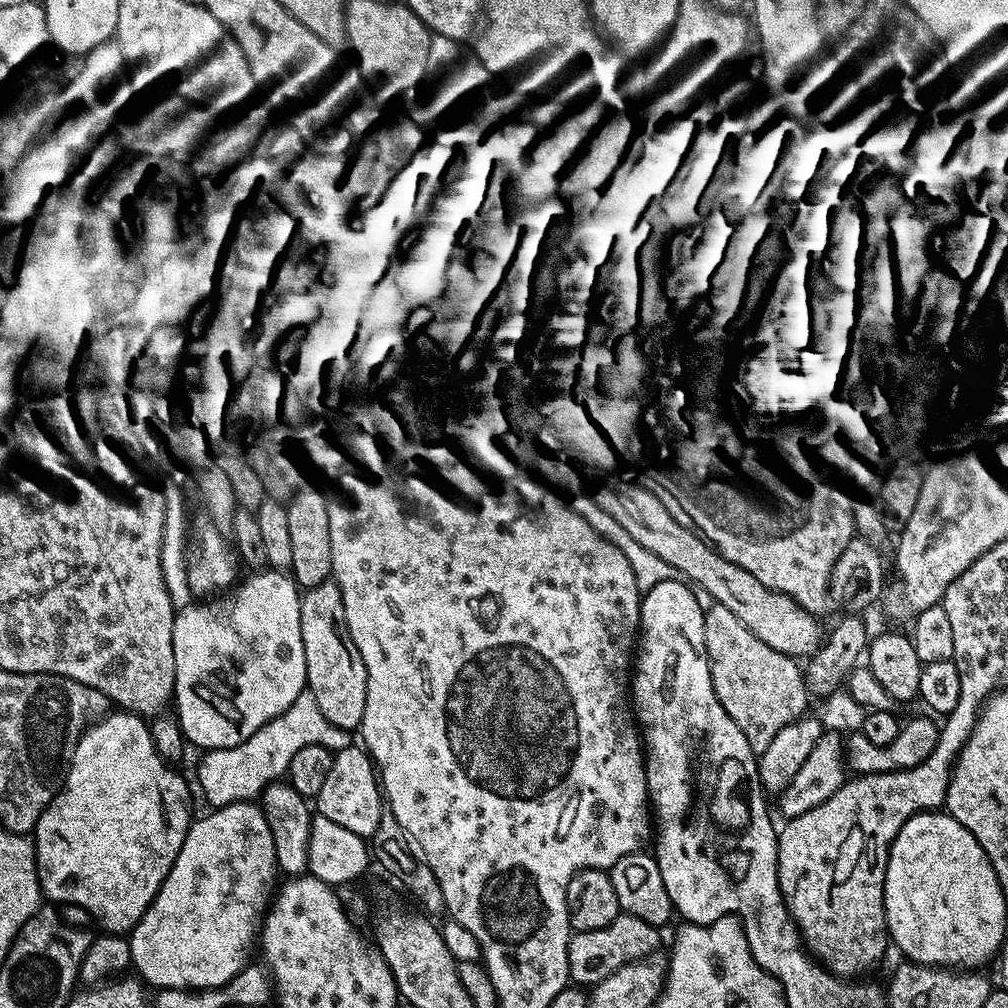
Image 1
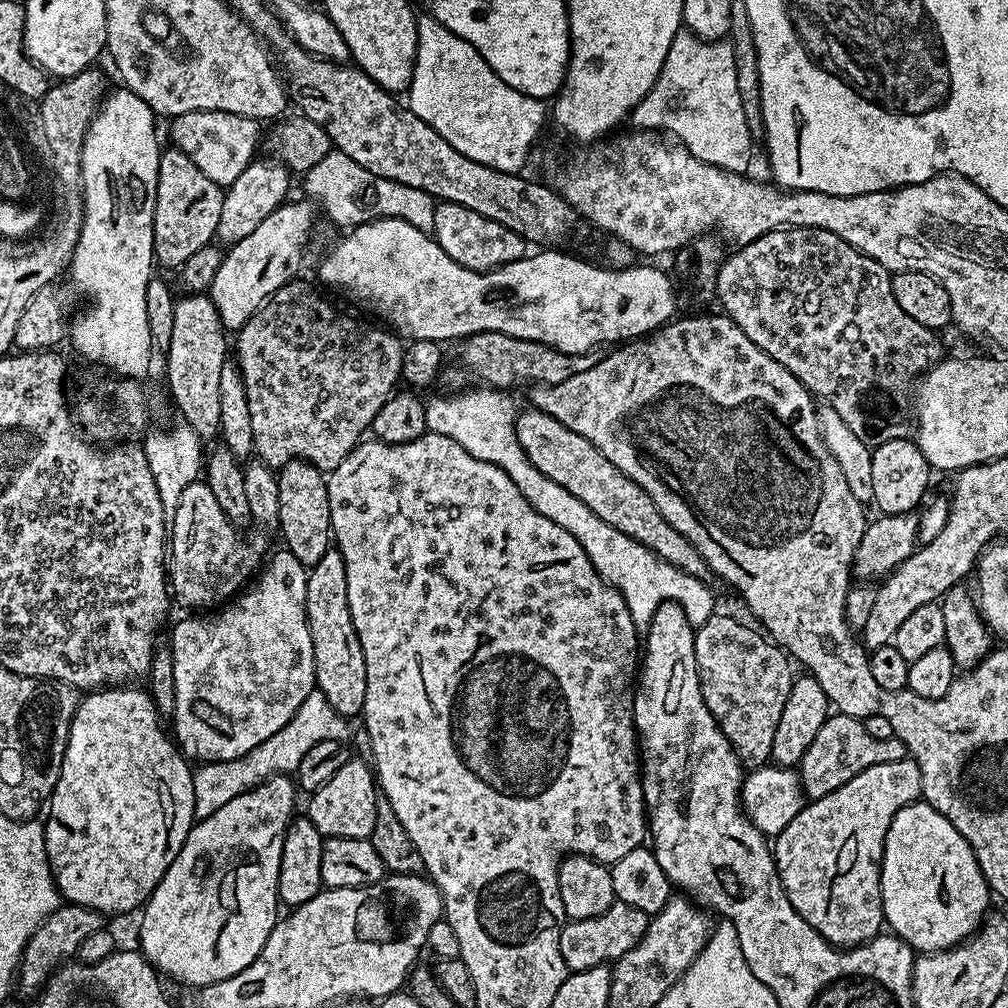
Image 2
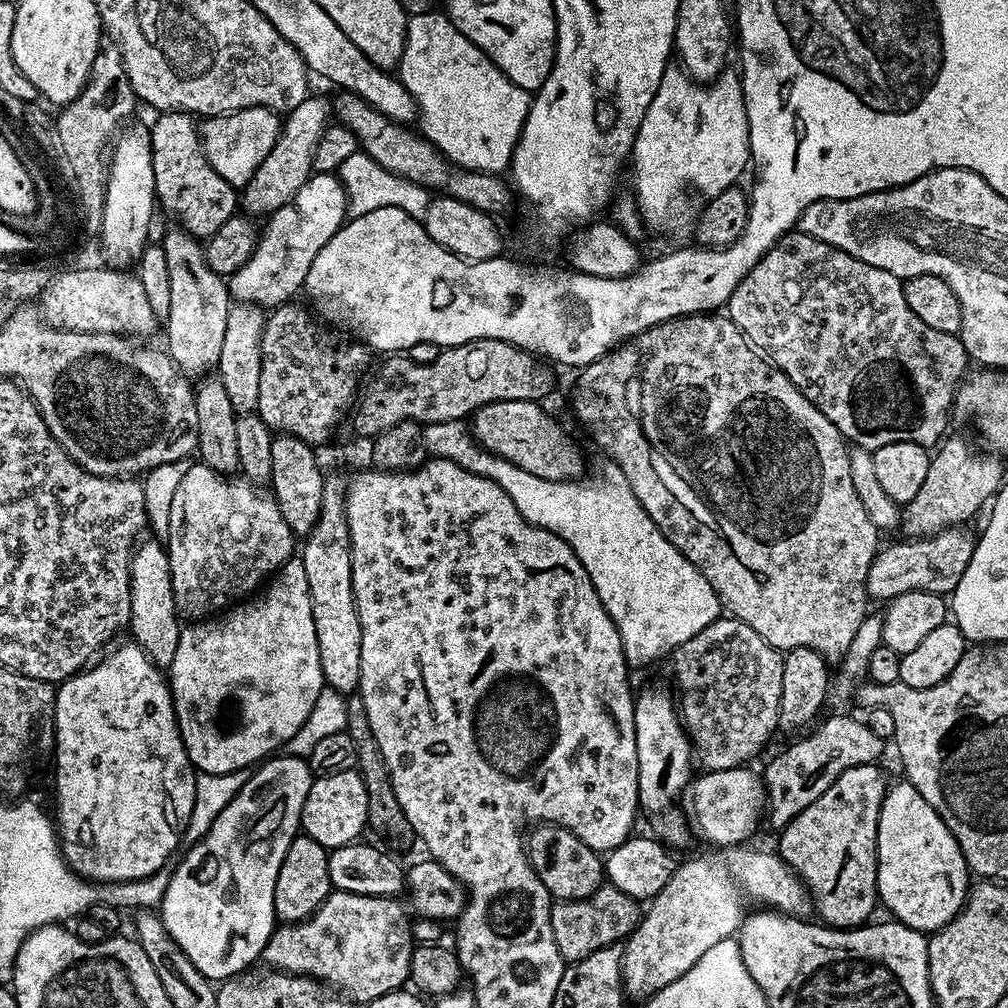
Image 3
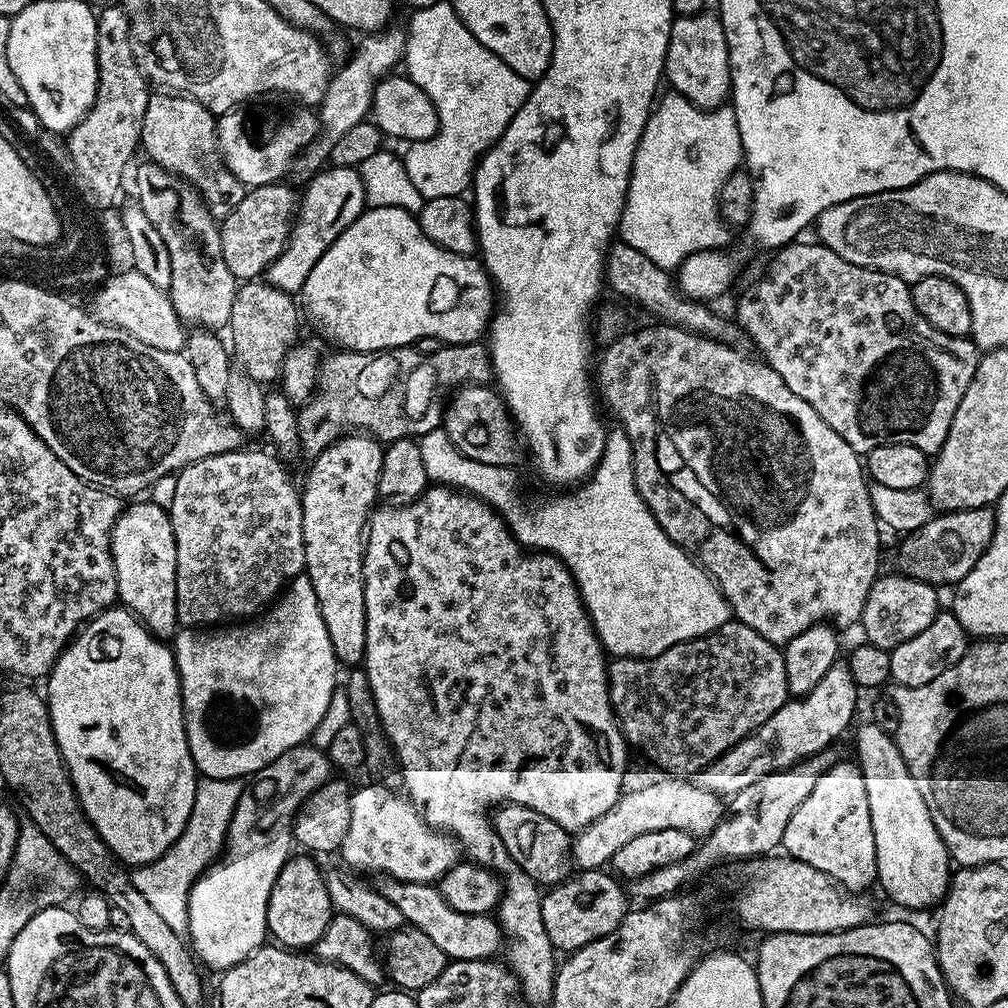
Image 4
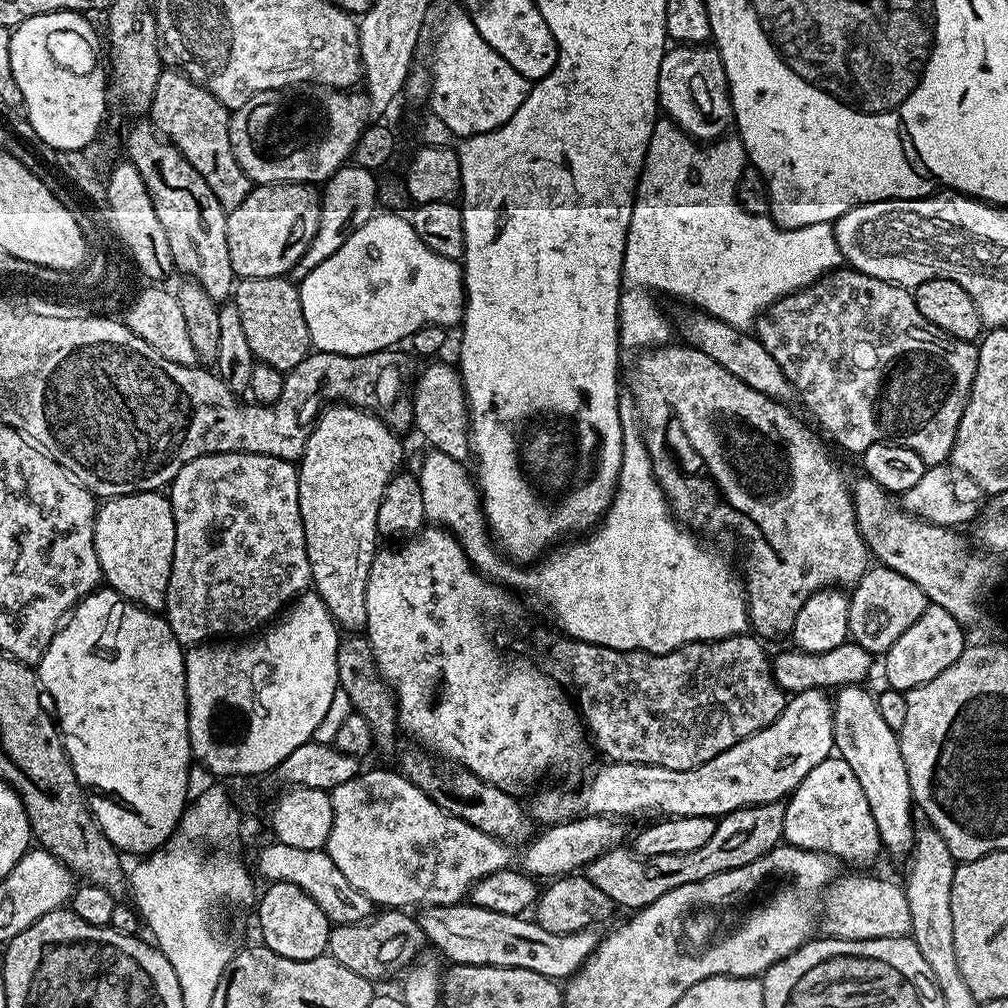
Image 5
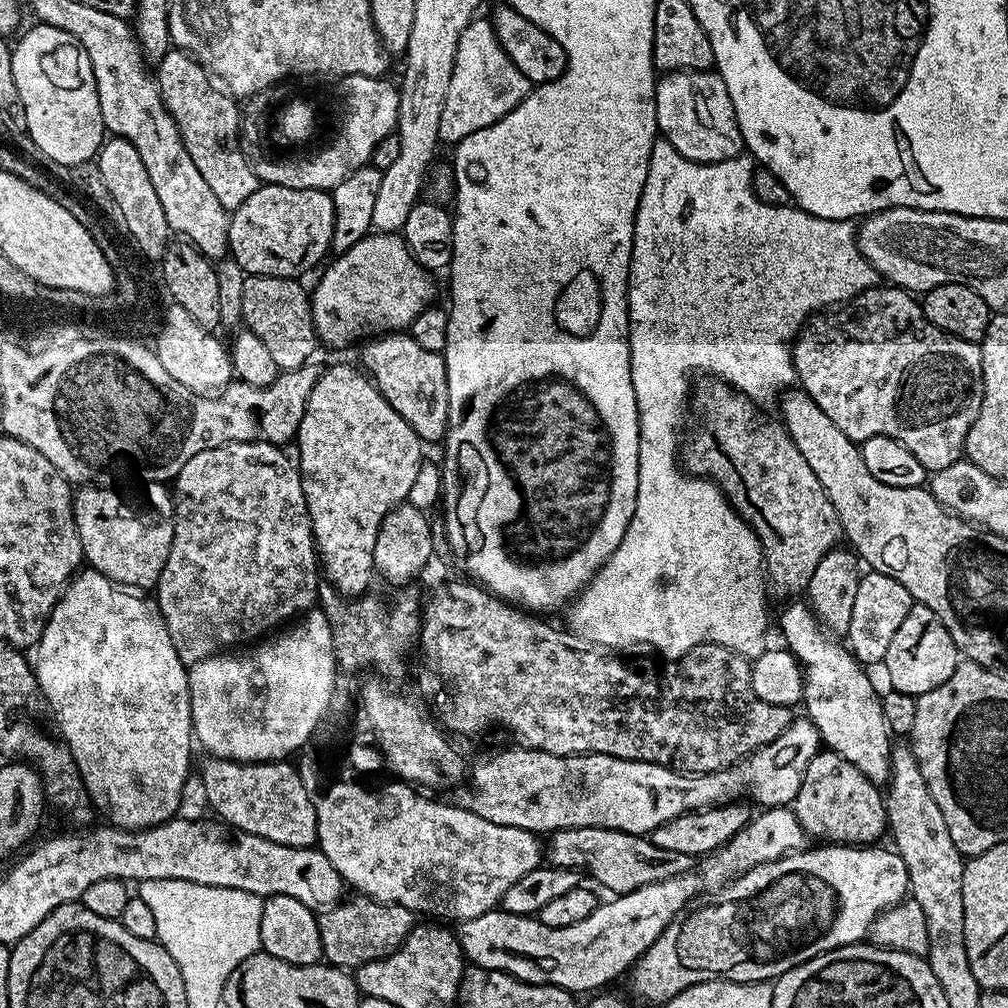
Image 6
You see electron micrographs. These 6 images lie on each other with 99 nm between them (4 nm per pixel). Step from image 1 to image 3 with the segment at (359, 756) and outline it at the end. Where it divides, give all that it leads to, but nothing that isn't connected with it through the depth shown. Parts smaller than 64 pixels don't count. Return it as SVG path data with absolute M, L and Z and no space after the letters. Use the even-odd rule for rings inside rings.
M356 768L342 770L342 774L316 776L310 786L310 794L302 806L300 826L303 835L314 838L318 846L333 850L357 843L369 827L368 791Z

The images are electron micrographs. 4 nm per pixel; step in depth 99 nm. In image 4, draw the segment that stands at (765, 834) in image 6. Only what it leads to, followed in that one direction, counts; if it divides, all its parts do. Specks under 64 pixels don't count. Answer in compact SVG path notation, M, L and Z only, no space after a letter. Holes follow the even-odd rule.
M380 876L374 887L389 899L404 915L411 927L422 930L434 943L454 960L487 960L502 948L500 925L491 915L462 914L442 898L439 887L418 882L402 882L389 876Z

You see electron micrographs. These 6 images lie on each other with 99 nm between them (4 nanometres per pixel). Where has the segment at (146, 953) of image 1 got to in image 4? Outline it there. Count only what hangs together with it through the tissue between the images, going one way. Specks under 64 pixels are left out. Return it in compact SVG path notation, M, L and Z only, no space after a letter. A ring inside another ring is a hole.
M305 742L286 750L286 754L282 754L274 762L258 770L256 775L245 783L234 814L230 818L223 852L212 865L201 872L199 878L192 883L192 889L188 891L186 936L191 949L202 964L204 962L212 968L225 970L242 962L251 952L265 943L268 936L266 910L270 902L270 890L293 851L292 823L296 821L296 812L310 798L310 794L314 794L314 790L321 788L326 781L333 779L333 776L334 769L328 761L327 751Z

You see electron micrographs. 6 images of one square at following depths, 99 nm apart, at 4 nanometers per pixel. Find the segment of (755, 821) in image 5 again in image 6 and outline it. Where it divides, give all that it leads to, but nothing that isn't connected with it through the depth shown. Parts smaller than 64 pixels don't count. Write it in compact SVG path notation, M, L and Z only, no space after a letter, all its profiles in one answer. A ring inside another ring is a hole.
M564 828L551 833L549 840L552 841L546 844L546 860L551 867L592 872L593 878L612 894L633 892L694 868L694 857L690 854L662 850L662 846L654 846L647 835L635 836L613 828Z

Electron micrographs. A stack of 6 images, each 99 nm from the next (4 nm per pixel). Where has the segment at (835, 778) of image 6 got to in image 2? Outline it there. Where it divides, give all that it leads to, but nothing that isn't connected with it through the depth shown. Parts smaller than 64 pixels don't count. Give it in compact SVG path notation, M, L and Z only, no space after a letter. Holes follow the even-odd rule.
M911 758L870 766L870 770L862 770L862 774L838 786L838 790L805 803L790 826L783 828L775 837L776 873L780 875L784 893L790 898L790 906L794 906L800 917L810 922L818 935L834 947L857 948L859 944L881 935L886 921L880 893L880 863L884 857L886 834L894 814L898 814L902 806L915 804L921 799L921 786L920 767Z

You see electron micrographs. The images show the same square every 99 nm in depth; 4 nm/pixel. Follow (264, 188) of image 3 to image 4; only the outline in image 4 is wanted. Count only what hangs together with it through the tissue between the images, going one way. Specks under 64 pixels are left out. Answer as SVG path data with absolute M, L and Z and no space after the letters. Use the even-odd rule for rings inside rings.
M390 26L363 35L352 58L345 64L340 73L333 75L328 82L328 89L318 105L318 120L322 131L309 142L300 155L296 157L290 176L301 182L307 182L329 163L329 156L334 144L358 122L367 119L371 113L374 88L378 81L388 76L401 63L405 52L407 33L400 27Z

